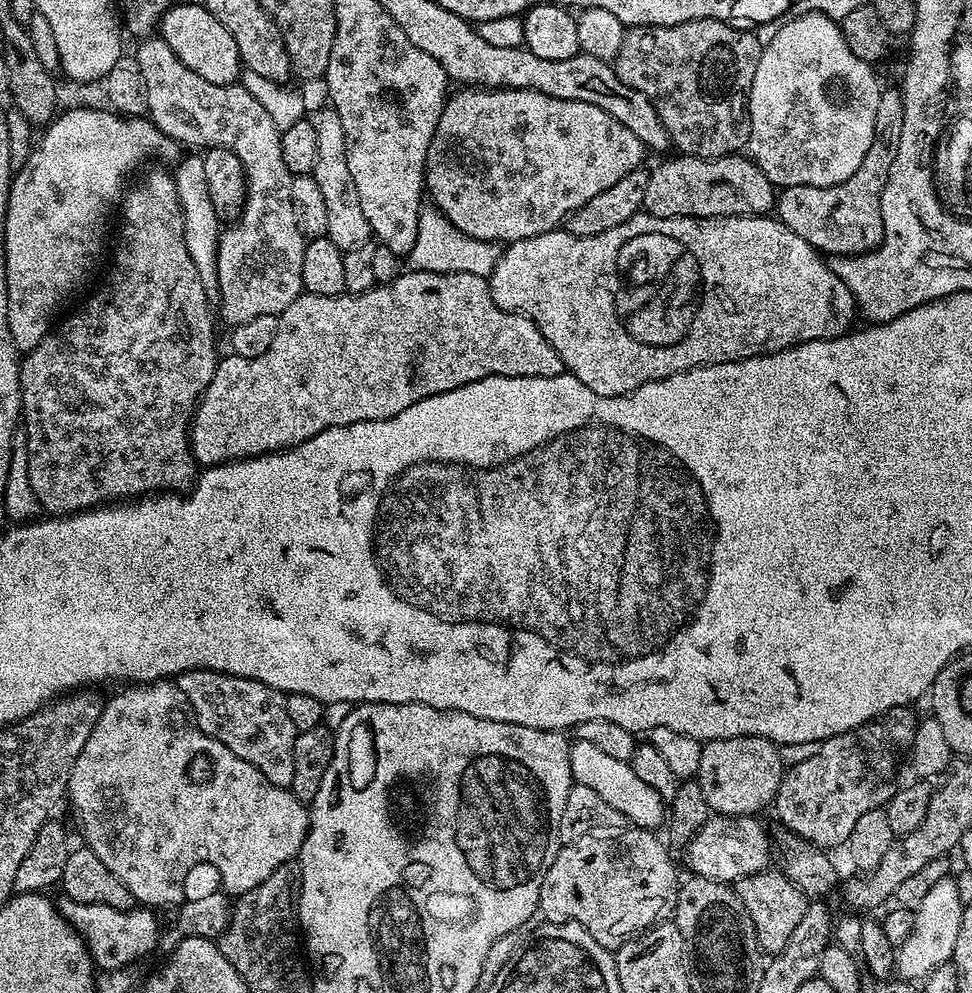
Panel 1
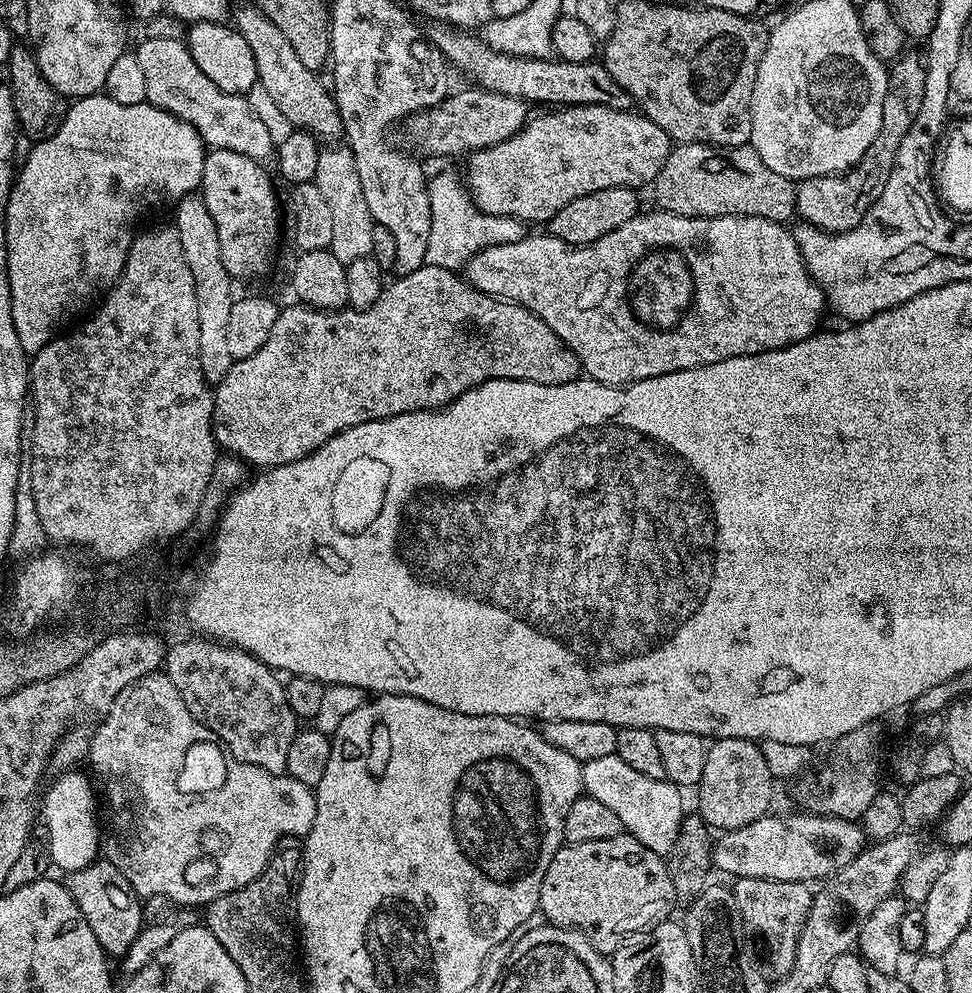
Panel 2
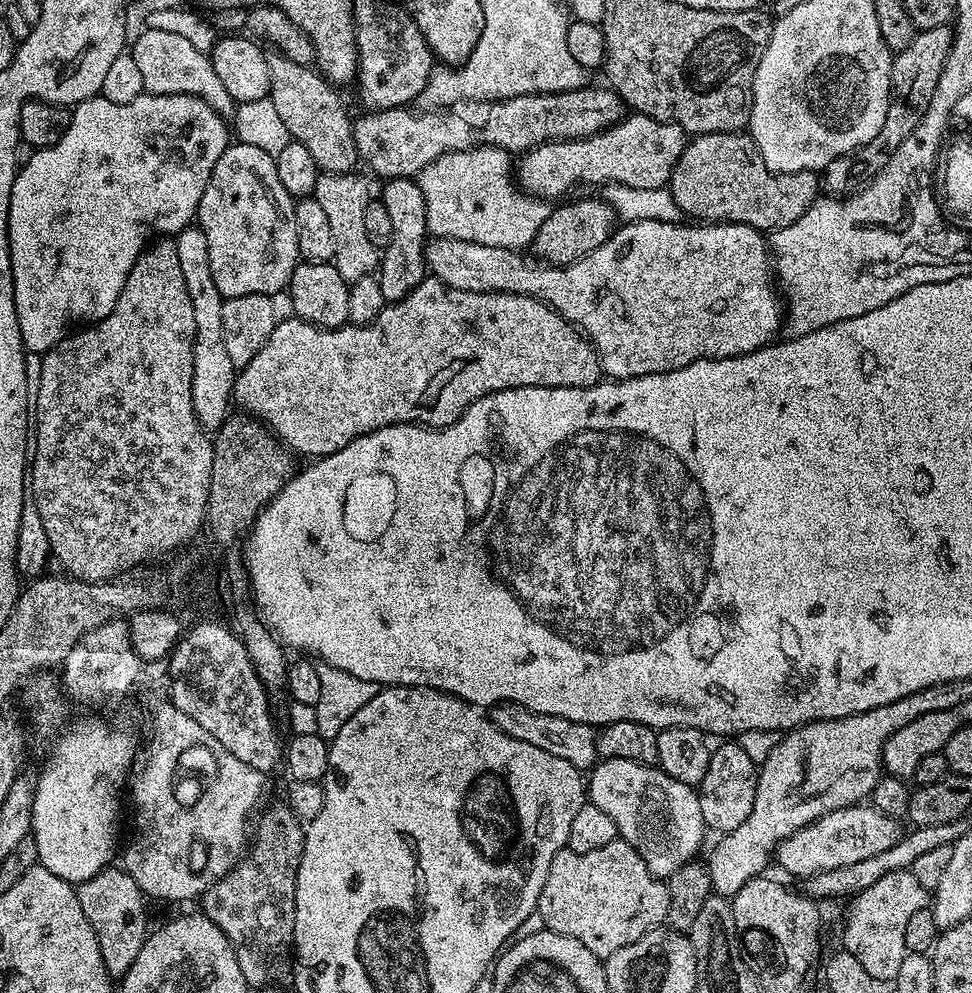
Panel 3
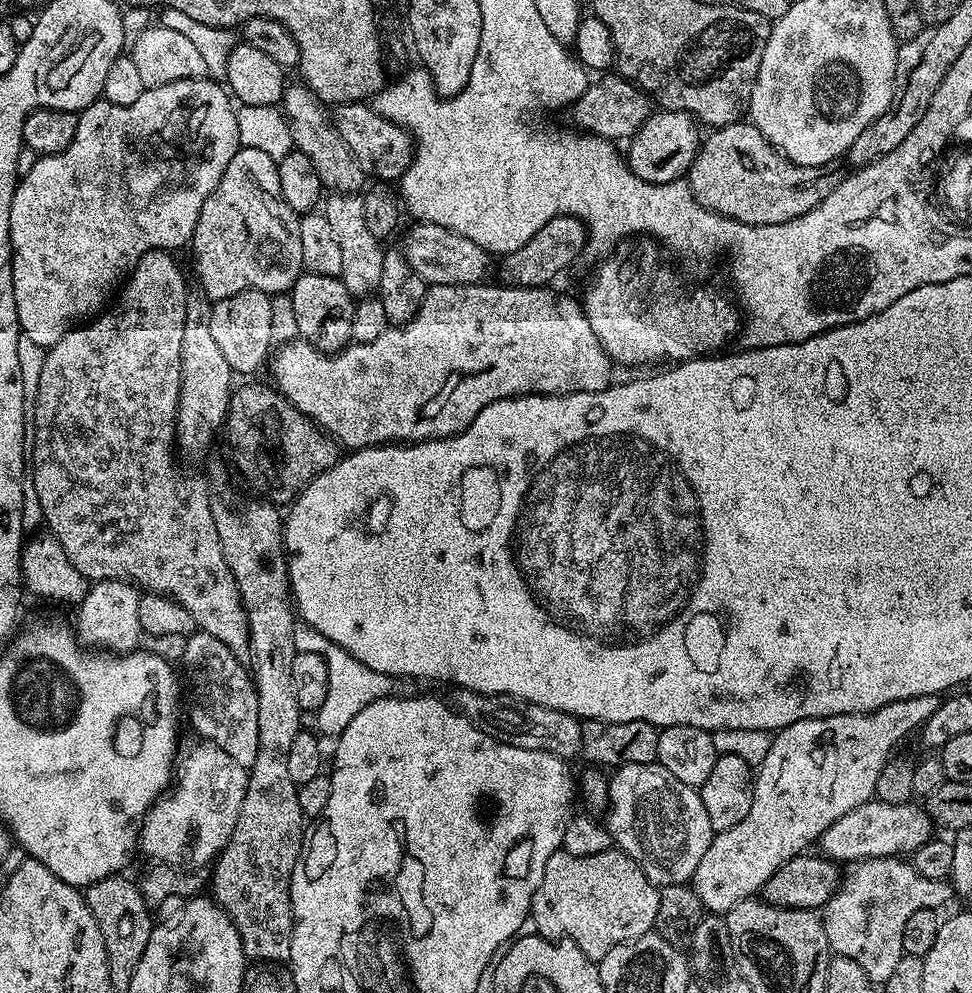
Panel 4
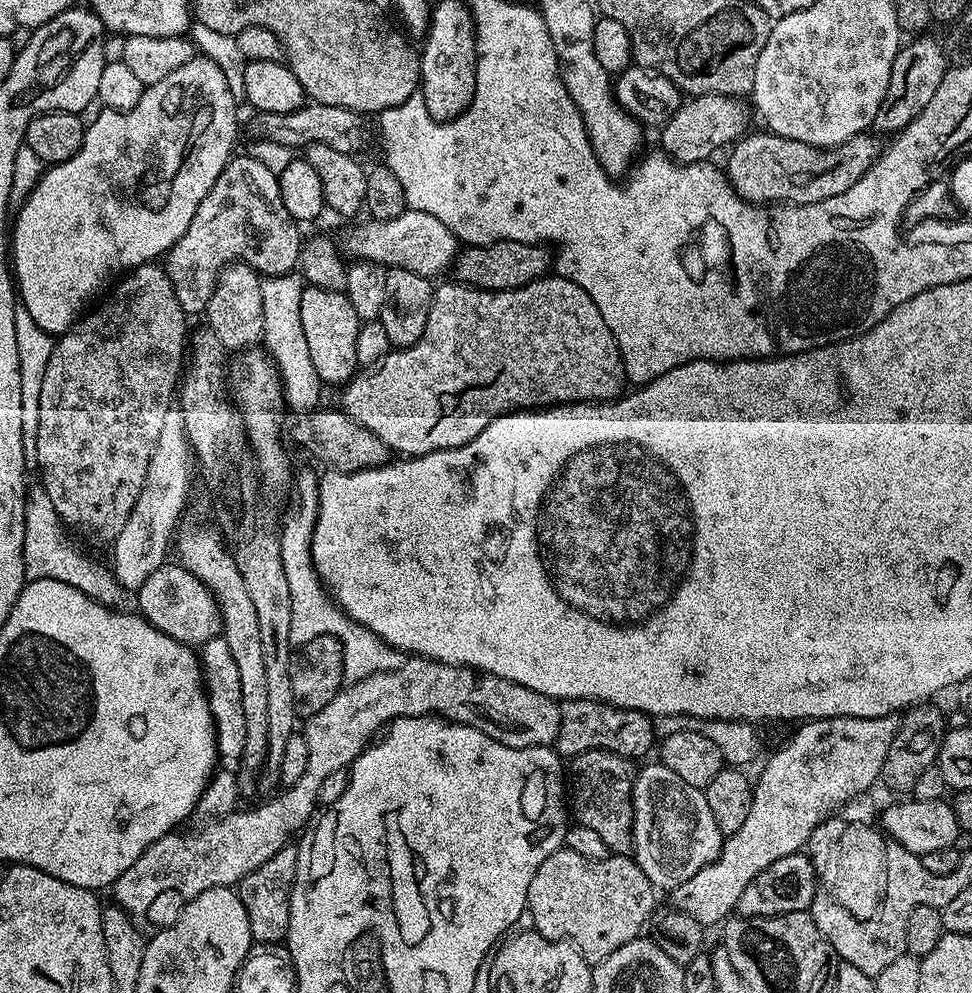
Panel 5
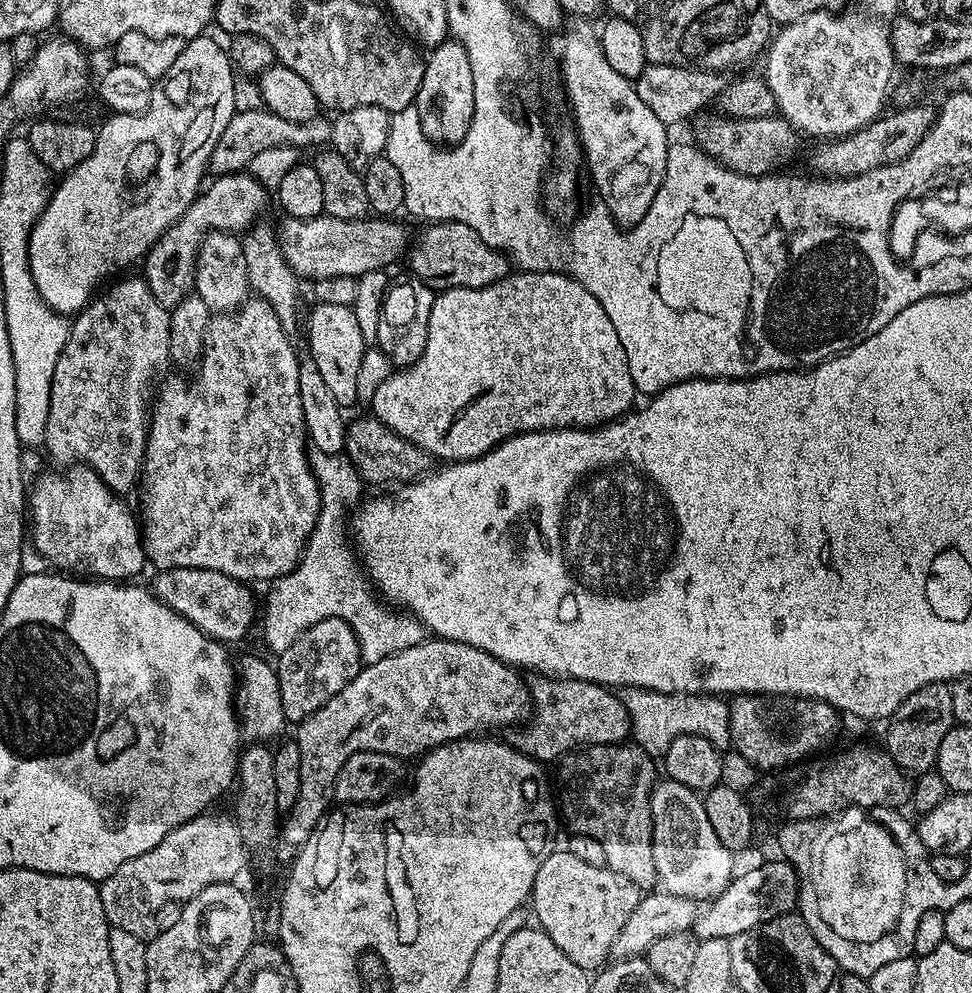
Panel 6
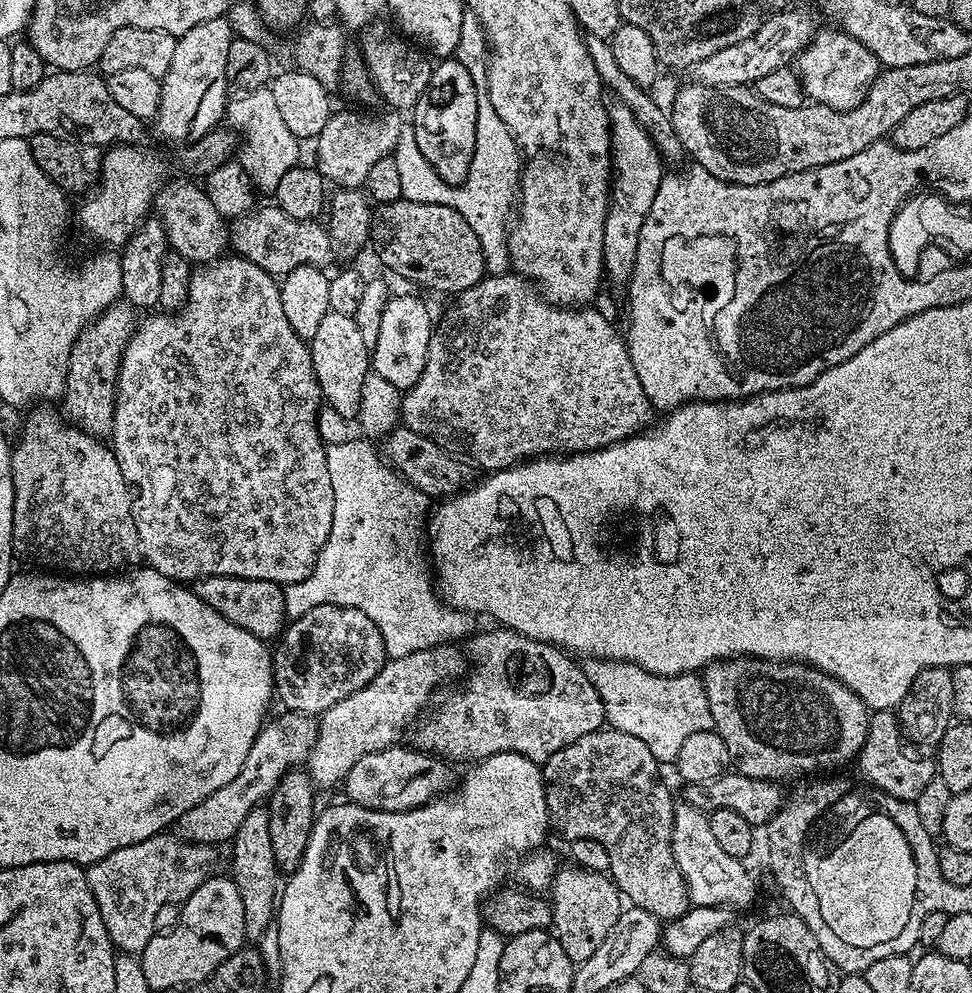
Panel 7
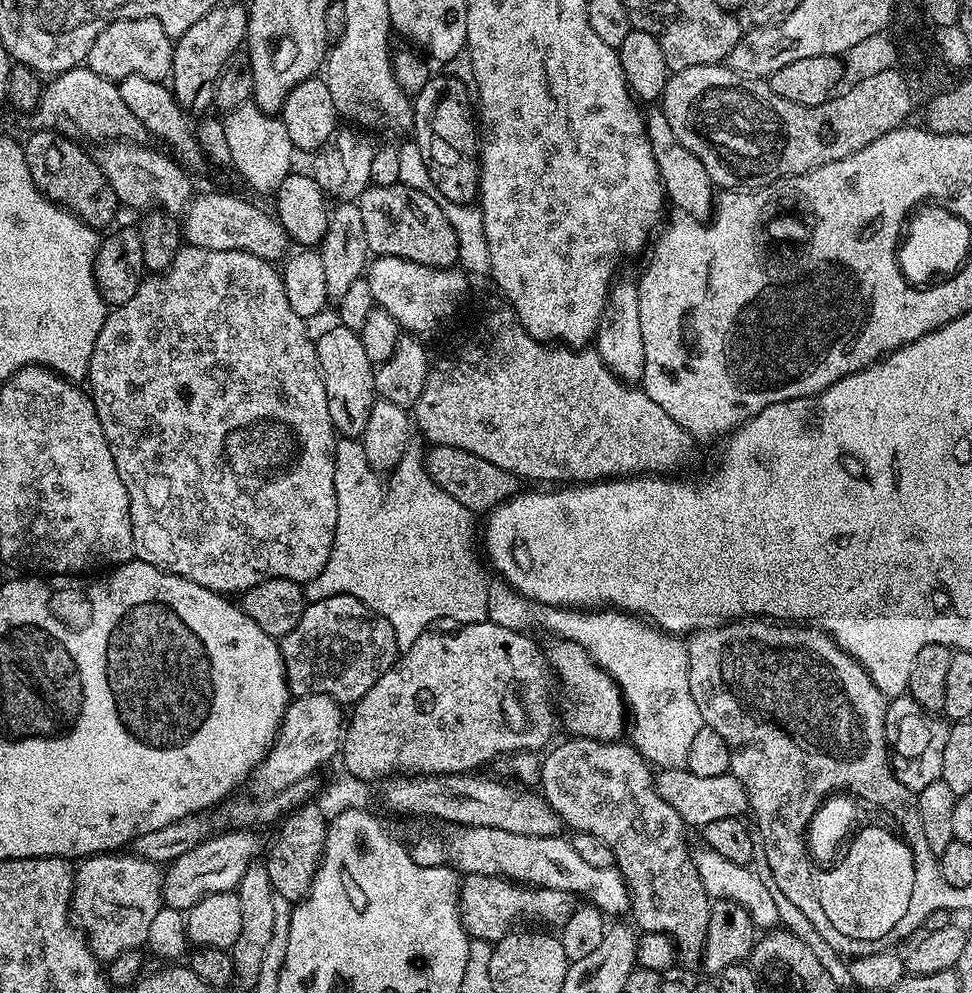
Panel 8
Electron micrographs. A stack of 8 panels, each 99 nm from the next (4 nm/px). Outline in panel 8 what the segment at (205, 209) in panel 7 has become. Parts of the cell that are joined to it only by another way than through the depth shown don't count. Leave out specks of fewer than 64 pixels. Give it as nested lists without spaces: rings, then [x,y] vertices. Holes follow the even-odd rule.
[[[112,142],[94,152],[96,165],[106,174],[117,201],[128,208],[151,209],[155,206],[168,214],[180,214],[194,195],[189,173],[171,155],[163,156],[152,146],[131,142]]]

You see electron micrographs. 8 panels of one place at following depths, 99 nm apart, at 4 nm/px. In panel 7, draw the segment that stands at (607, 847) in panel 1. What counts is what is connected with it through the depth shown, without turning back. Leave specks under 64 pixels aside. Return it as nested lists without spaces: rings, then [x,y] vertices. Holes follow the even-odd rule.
[[[561,871],[552,880],[550,889],[551,931],[562,946],[562,950],[566,950],[573,965],[577,965],[586,958],[590,958],[590,954],[594,954],[594,950],[598,950],[598,946],[606,942],[606,934],[614,930],[622,911],[622,897],[615,882],[605,873],[571,871]]]

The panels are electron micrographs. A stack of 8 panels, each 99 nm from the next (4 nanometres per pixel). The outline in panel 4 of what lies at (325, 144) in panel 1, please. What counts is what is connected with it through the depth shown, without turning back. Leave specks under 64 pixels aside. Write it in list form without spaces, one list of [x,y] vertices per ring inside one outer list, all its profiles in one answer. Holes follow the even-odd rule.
[[[337,192],[329,195],[322,204],[326,222],[330,222],[330,227],[334,229],[334,238],[342,249],[342,274],[339,278],[353,298],[373,295],[379,289],[382,282],[382,262],[386,251],[382,241],[374,238],[374,234],[370,234],[370,229],[366,226],[366,217],[362,211],[363,201],[363,195]]]

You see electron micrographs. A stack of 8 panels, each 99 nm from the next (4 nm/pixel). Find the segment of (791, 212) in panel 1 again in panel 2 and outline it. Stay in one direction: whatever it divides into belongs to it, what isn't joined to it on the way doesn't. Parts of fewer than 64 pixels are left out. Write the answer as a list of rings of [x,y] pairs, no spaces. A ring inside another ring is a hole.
[[[904,54],[888,68],[888,85],[886,98],[882,98],[882,126],[878,138],[870,142],[870,150],[853,168],[841,172],[838,176],[819,176],[799,181],[796,187],[796,216],[805,224],[812,224],[824,232],[849,232],[854,230],[866,218],[870,206],[878,202],[882,190],[886,190],[886,182],[890,178],[890,170],[894,170],[894,162],[898,158],[898,146],[902,146],[902,138],[914,126],[914,118],[918,118],[918,110],[922,110],[924,97],[925,61],[916,56]]]

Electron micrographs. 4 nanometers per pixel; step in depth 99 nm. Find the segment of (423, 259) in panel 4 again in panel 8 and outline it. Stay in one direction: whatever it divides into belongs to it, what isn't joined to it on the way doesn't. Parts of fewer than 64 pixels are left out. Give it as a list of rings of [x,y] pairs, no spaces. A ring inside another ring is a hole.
[[[228,192],[193,195],[182,213],[182,236],[193,248],[246,250],[269,262],[283,261],[290,252],[286,230],[271,211],[263,212],[258,205],[240,196],[231,196]]]

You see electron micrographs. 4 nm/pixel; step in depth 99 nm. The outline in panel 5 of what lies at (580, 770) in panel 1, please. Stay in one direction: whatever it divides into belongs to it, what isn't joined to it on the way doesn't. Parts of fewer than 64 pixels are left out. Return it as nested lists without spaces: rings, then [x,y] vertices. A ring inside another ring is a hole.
[[[653,762],[637,771],[632,782],[632,847],[631,855],[637,866],[650,878],[653,888],[671,890],[677,888],[686,878],[694,878],[702,866],[712,864],[718,858],[722,834],[718,822],[714,822],[714,813],[710,811],[710,802],[706,802],[704,789],[690,786],[683,778],[678,778],[674,770],[664,764]]]

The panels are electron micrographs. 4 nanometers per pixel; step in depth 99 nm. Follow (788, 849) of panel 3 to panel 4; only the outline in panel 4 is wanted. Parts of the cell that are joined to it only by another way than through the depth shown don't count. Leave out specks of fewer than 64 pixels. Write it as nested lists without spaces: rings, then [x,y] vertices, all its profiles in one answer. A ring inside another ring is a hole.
[[[877,798],[868,800],[862,806],[850,810],[850,814],[842,814],[842,818],[834,822],[834,826],[830,826],[820,835],[819,851],[827,859],[837,862],[859,862],[884,856],[900,858],[905,854],[911,854],[934,836],[932,819],[921,805],[919,808],[916,804],[919,803],[884,804]]]

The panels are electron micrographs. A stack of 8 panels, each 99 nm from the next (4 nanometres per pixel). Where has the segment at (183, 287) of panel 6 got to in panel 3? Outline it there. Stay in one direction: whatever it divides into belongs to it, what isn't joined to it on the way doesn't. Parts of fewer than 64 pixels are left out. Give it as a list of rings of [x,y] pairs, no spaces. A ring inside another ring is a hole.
[[[229,143],[228,149],[214,162],[210,182],[202,190],[202,202],[196,211],[196,220],[202,234],[206,234],[206,251],[210,254],[210,274],[214,274],[214,286],[218,286],[225,300],[246,294],[262,294],[275,297],[276,292],[287,289],[297,264],[301,263],[298,250],[298,222],[296,200],[282,187],[278,179],[275,156],[258,150],[258,146]]]

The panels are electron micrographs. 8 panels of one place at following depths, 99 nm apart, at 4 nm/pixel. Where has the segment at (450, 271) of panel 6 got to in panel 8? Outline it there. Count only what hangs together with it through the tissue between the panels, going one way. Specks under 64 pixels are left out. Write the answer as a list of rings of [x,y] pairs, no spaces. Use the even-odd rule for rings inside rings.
[[[371,183],[361,193],[358,203],[362,210],[369,253],[406,258],[410,262],[435,268],[451,268],[459,261],[454,226],[450,226],[444,213],[444,204],[436,196],[401,183],[390,186]]]

